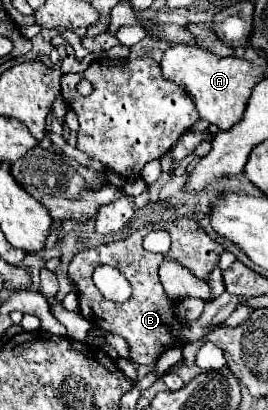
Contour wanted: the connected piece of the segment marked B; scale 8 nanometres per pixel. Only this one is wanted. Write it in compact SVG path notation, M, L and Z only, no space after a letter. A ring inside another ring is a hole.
M143 226L139 230L135 230L129 238L119 240L119 242L111 242L111 244L101 244L93 250L85 250L79 252L71 264L69 264L69 278L75 286L75 292L79 296L79 312L85 320L91 322L91 326L97 326L103 332L111 332L111 334L119 334L121 338L125 338L125 342L129 344L129 352L131 352L131 360L135 364L153 364L157 362L157 358L183 342L183 322L177 318L177 306L179 300L177 298L169 298L161 286L159 280L159 264L163 262L163 254L153 254L147 252L143 248L143 238L145 234L151 230L153 226ZM97 266L113 266L117 268L131 284L133 294L127 302L119 304L113 300L107 300L97 286L93 284L93 270Z

